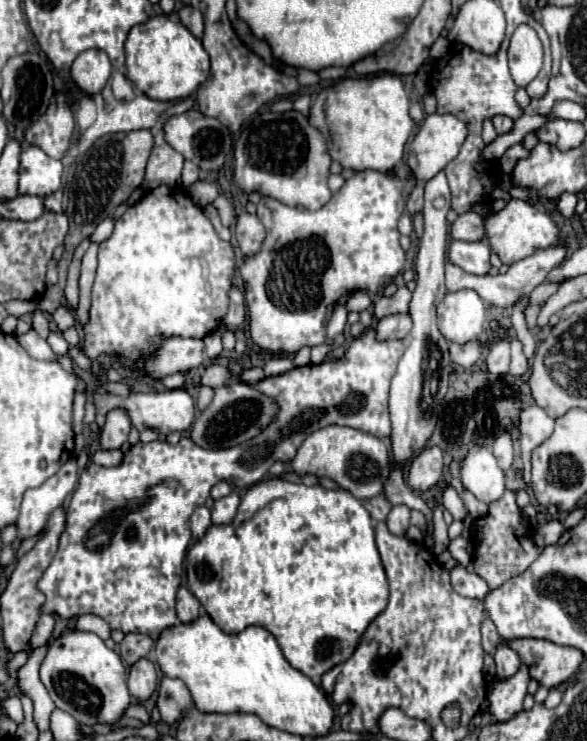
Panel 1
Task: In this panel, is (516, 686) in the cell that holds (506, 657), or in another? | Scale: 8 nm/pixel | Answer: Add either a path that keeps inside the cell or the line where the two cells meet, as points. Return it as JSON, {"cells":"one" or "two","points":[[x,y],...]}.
{"cells":"two","points":[[495,679],[510,679],[512,676],[514,676],[514,674],[518,673],[518,670],[520,670],[521,665]]}

